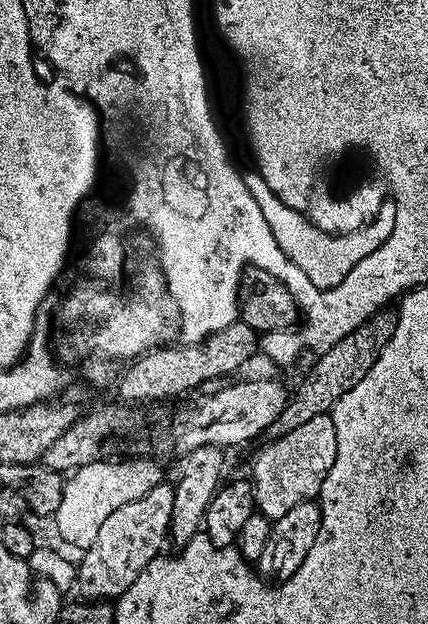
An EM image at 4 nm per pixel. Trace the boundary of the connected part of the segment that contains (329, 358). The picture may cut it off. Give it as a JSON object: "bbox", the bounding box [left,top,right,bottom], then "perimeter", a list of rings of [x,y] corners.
{"bbox":[265,311,398,439],"perimeter":[[[394,311],[374,313],[367,321],[360,323],[352,335],[344,335],[340,343],[333,345],[328,351],[317,354],[313,359],[314,366],[302,377],[298,390],[289,394],[284,411],[266,429],[265,436],[273,439],[280,435],[288,435],[300,423],[307,419],[316,419],[316,415],[330,413],[342,398],[349,397],[353,389],[358,388],[360,382],[365,381],[369,373],[373,373],[376,359],[382,356],[383,349],[389,346],[392,335],[396,331],[398,314]]]}

